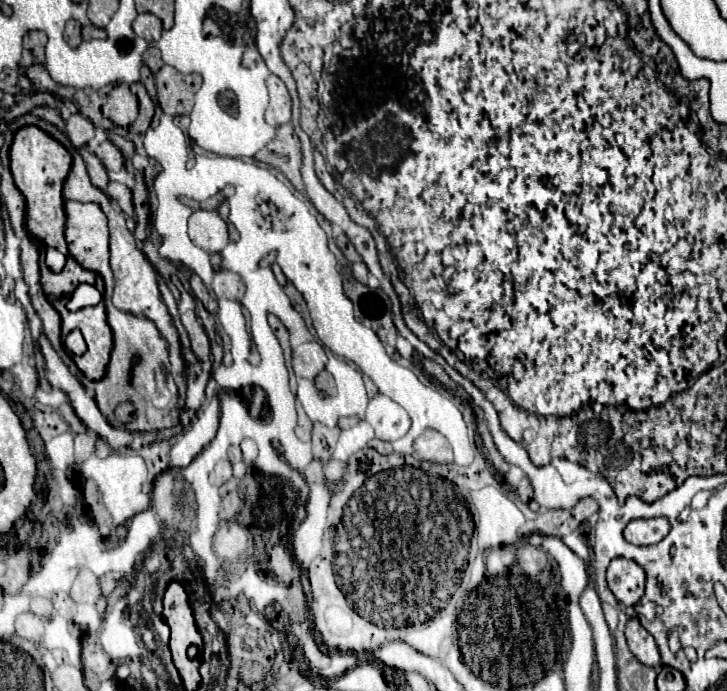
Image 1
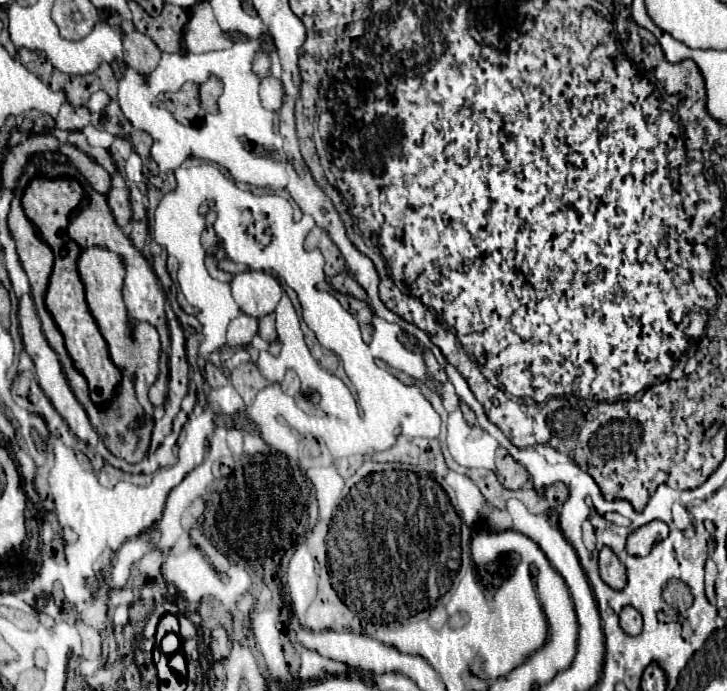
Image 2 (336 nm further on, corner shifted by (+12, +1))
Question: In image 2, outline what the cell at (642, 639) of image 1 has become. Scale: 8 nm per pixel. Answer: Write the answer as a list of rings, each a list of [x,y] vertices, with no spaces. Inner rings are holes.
[[[624,607],[620,611],[620,627],[628,633],[628,635],[638,635],[642,631],[642,615],[634,609],[634,607]]]

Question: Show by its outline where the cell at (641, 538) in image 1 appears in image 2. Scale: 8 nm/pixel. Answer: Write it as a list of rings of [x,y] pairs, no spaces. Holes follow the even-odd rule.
[[[652,521],[640,529],[636,529],[630,537],[628,537],[628,545],[626,551],[630,555],[648,555],[650,549],[654,547],[654,543],[662,541],[668,537],[668,525],[662,521]]]

